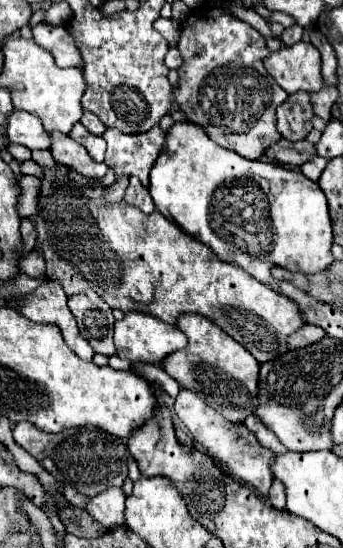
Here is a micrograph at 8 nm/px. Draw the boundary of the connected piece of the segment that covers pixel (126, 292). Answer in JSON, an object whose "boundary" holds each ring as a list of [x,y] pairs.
{"boundary":[[[62,165],[44,169],[38,215],[34,215],[34,223],[38,231],[36,249],[40,249],[46,259],[46,279],[58,281],[66,295],[92,289],[112,309],[154,315],[170,325],[176,325],[182,313],[200,313],[244,345],[258,363],[266,363],[278,353],[288,351],[288,337],[304,325],[298,305],[292,299],[256,281],[242,267],[220,261],[210,247],[194,237],[188,237],[188,233],[184,233],[174,221],[166,219],[160,211],[144,215],[142,211],[128,207],[124,201],[106,207],[102,193],[102,187],[94,187],[92,179],[76,173],[74,169]]]}

